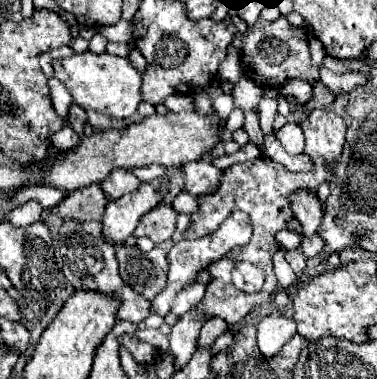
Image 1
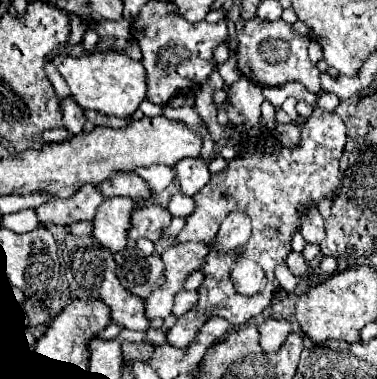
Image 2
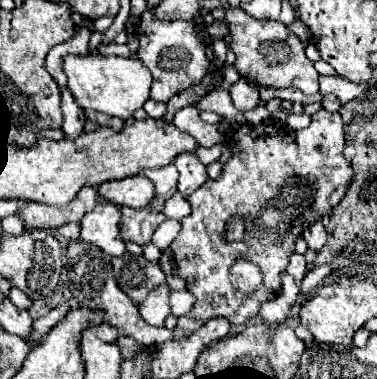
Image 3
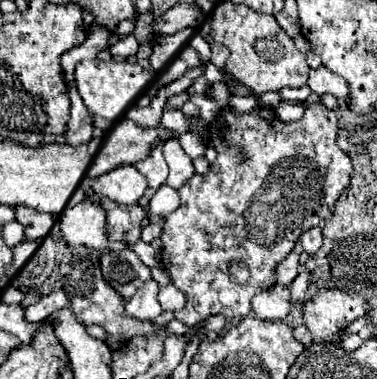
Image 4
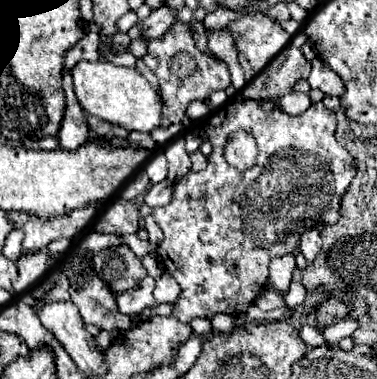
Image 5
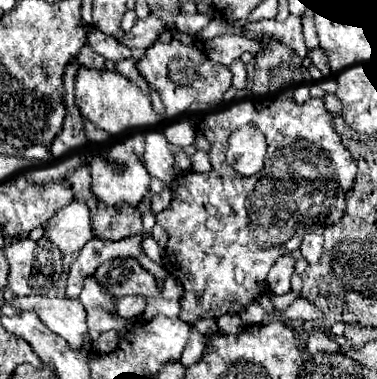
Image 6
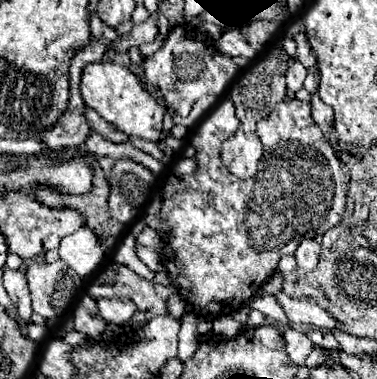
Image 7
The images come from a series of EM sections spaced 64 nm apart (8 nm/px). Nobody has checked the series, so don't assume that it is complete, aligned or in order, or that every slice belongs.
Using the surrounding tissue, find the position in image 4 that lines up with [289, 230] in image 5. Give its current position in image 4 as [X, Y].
[291, 234]

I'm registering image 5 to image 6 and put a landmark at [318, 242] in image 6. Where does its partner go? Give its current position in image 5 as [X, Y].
[316, 244]

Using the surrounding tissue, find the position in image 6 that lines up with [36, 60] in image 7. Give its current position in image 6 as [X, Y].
[33, 68]

